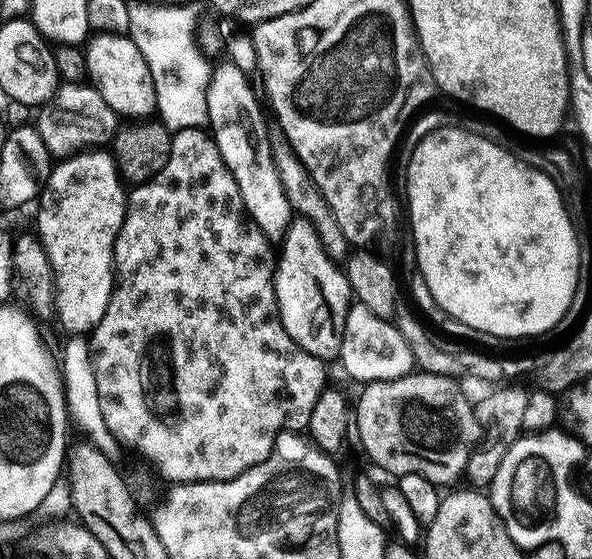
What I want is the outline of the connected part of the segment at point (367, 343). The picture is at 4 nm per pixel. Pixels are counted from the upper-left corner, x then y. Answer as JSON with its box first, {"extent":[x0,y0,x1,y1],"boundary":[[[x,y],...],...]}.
{"extent":[340,301,415,384],"boundary":[[[358,301],[350,305],[345,316],[340,362],[346,376],[354,378],[355,381],[361,382],[360,384],[399,380],[403,376],[414,373],[415,370],[413,350],[407,348],[407,342],[397,331],[396,325],[388,318],[375,316],[371,308]]]}

